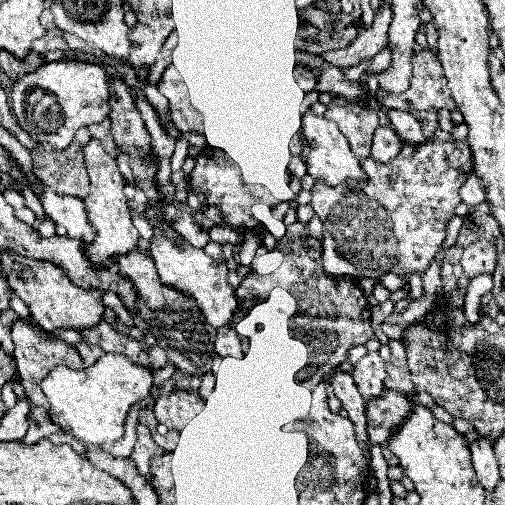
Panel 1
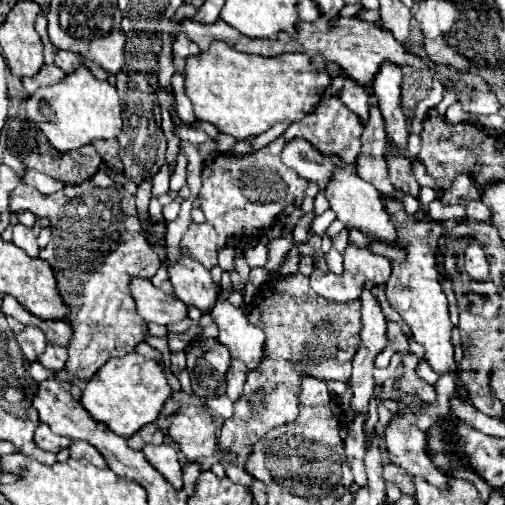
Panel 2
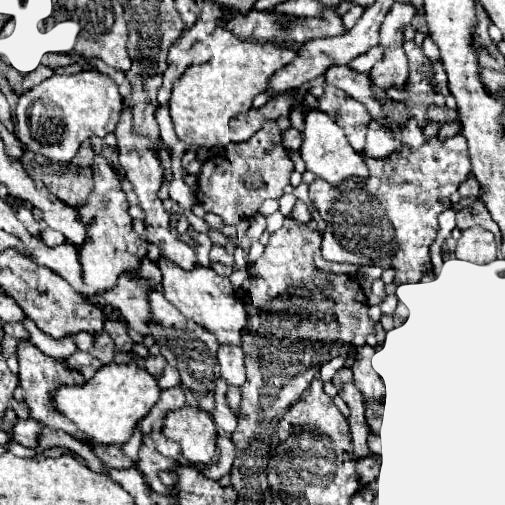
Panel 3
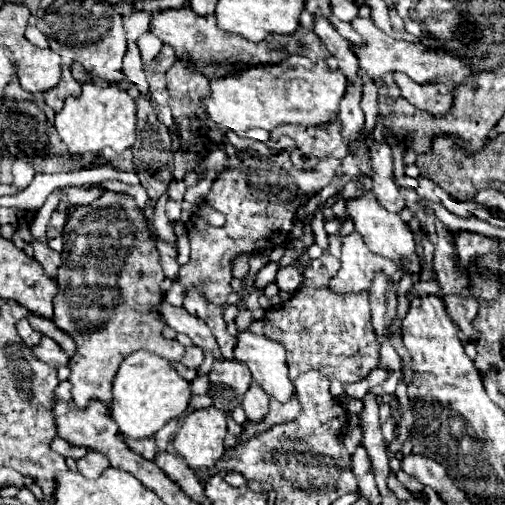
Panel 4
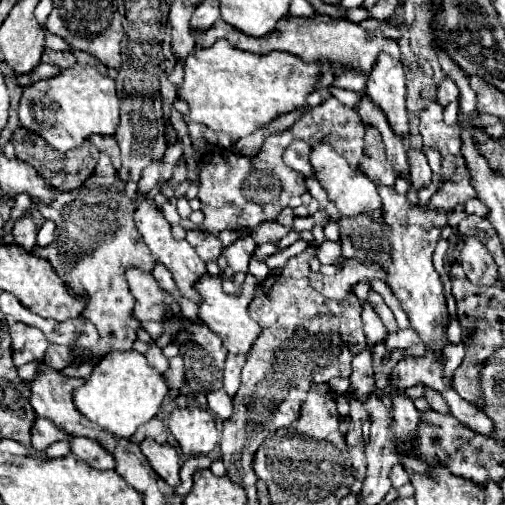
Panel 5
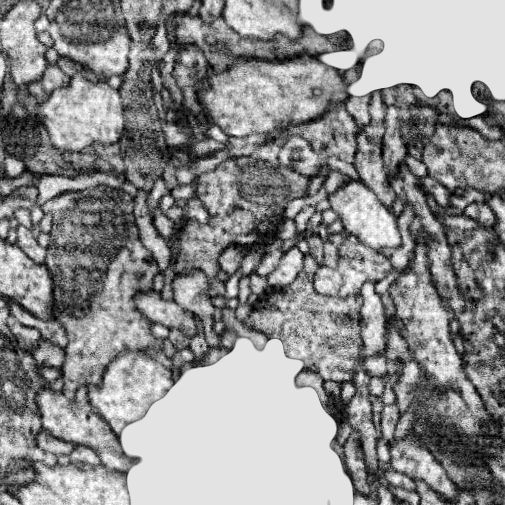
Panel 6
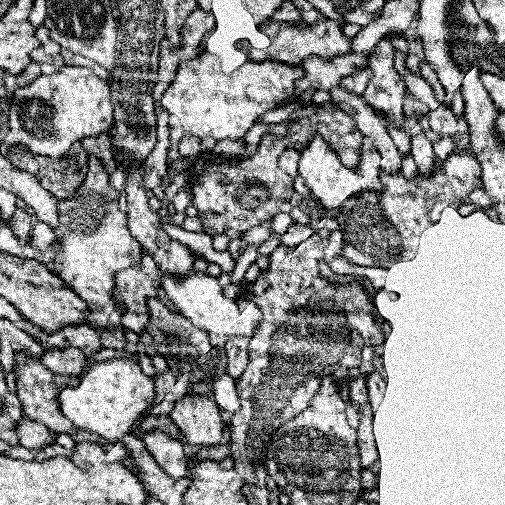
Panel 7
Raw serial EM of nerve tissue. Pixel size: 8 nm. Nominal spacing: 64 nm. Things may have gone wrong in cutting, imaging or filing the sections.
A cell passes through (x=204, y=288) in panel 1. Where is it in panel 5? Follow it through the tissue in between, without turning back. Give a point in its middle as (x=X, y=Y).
(x=227, y=315)

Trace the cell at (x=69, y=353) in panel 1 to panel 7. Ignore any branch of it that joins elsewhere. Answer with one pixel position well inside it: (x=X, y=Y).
(x=36, y=387)

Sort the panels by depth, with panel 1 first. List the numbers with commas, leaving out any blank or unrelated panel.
1, 3, 7, 5, 2, 6, 4

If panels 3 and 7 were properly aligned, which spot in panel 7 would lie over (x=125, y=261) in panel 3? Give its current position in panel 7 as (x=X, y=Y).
(x=115, y=256)

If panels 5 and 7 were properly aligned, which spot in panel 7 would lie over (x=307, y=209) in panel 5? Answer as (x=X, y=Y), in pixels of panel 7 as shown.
(x=300, y=215)

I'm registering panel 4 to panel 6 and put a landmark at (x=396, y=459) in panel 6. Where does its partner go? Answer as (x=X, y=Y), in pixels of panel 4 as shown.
(x=405, y=461)

